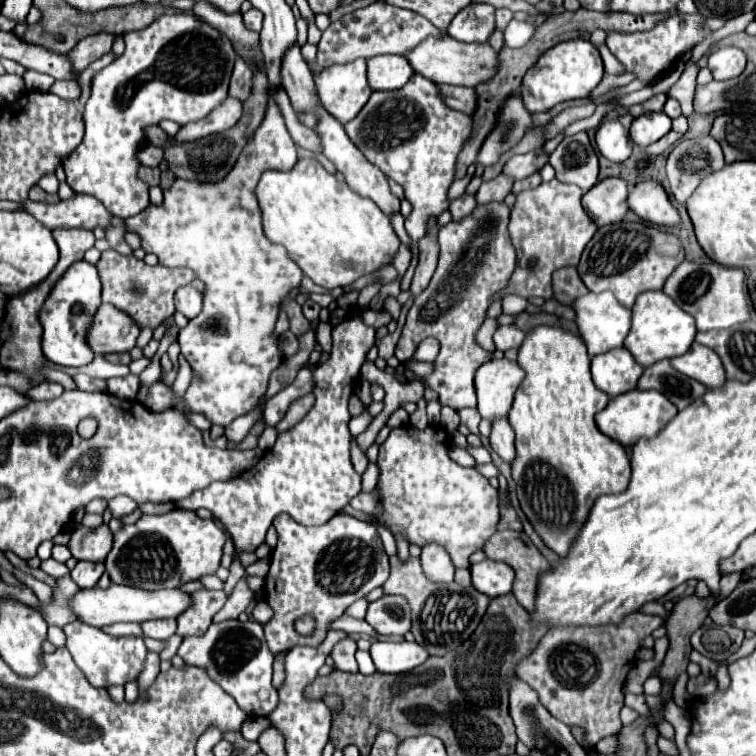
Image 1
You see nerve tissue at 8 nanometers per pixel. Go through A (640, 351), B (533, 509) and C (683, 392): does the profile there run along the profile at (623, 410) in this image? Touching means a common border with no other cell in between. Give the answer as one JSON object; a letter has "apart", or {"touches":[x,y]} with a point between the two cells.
{"A":"apart","B":{"touches":[603,432]},"C":{"touches":[662,394]}}

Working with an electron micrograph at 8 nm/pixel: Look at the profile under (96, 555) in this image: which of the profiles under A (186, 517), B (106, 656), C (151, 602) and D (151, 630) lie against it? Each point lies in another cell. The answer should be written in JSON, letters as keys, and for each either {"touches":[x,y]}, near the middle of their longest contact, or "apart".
{"A":{"touches":[110,549]},"B":"apart","C":"apart","D":"apart"}

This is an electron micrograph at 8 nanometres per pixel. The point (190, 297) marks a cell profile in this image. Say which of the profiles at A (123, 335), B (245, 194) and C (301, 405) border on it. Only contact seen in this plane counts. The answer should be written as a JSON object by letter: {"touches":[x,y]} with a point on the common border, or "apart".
{"A":"apart","B":{"touches":[202,307]},"C":"apart"}

